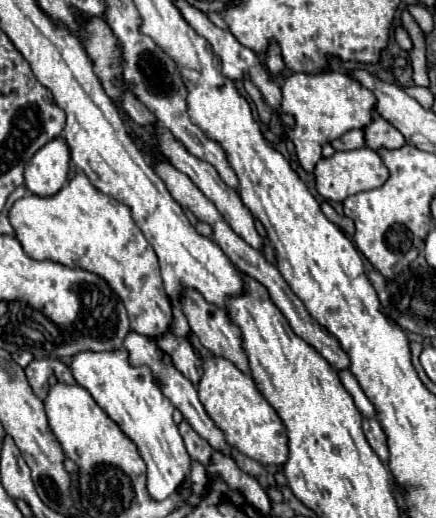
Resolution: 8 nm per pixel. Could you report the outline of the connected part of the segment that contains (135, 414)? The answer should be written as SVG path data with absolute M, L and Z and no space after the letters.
M81 352L71 362L73 378L89 390L97 406L121 428L121 432L137 446L147 464L147 492L161 502L175 494L191 476L191 458L185 442L173 422L173 404L153 384L153 372L145 364L133 368L127 362L127 352Z

